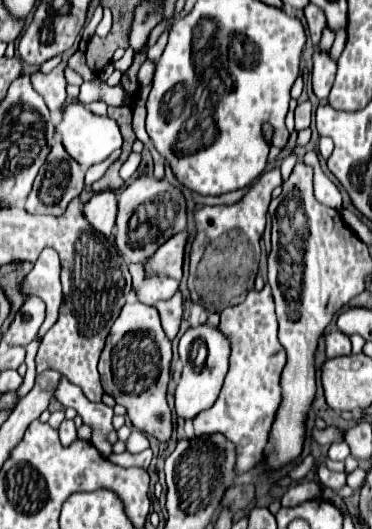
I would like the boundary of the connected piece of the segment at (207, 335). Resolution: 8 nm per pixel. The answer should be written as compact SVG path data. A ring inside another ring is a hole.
M203 324L203 326L197 326L197 328L189 328L181 336L179 356L181 356L181 362L183 362L183 374L181 374L181 380L179 380L177 390L175 390L175 414L177 414L177 418L191 420L201 410L209 410L219 396L219 390L223 386L223 378L225 378L227 368L229 368L229 342L225 342L225 336L217 328ZM195 340L205 342L205 346L207 346L209 354L207 354L207 360L205 360L205 368L203 368L203 356L193 356L193 342Z

